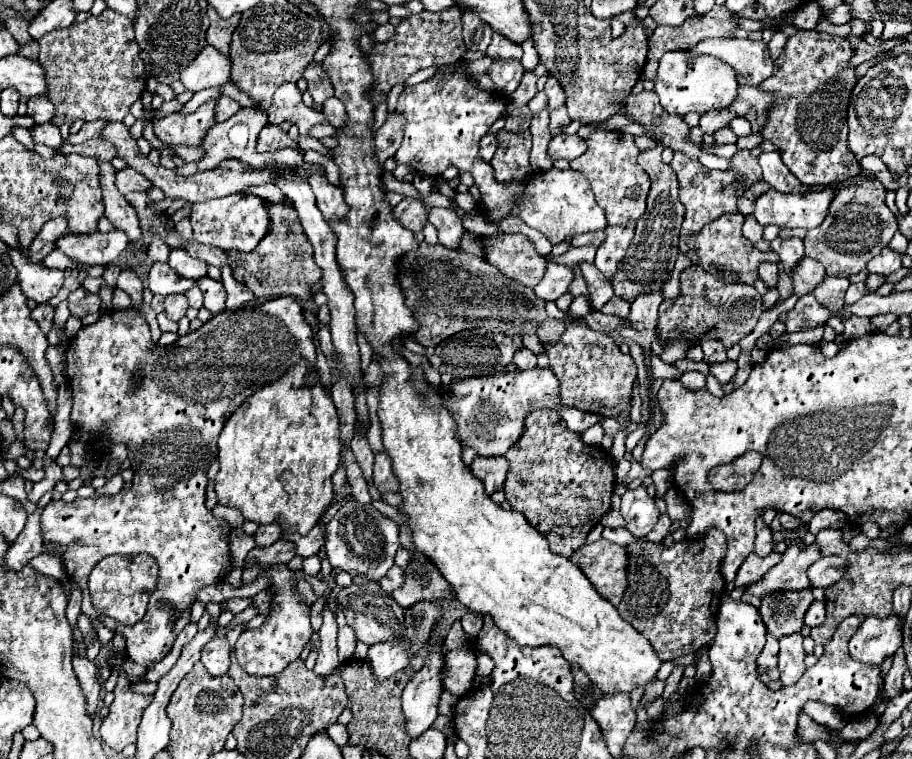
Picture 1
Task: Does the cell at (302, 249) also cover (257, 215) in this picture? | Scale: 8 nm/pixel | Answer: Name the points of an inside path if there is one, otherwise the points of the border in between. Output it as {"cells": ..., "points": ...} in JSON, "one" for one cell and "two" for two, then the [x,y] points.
{"cells":"two","points":[[237,250],[241,253],[255,250],[260,240],[263,240],[264,236],[268,233],[268,228],[271,226],[271,218],[268,216],[266,202]]}

